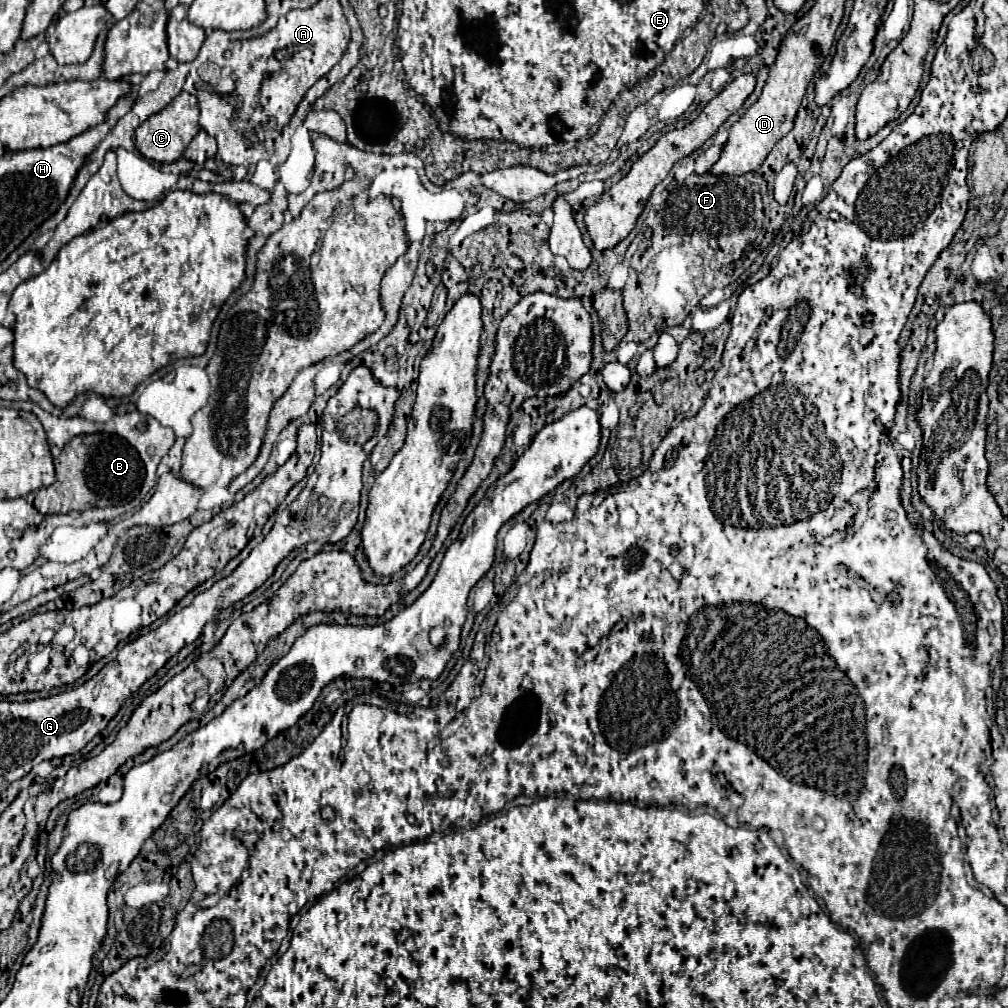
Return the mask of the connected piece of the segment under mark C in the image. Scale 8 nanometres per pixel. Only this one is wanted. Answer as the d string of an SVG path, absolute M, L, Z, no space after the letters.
M186 91L178 93L172 103L168 107L164 107L162 111L150 115L138 129L136 129L136 149L152 161L158 163L172 163L178 161L184 153L184 149L188 147L188 143L194 139L194 135L200 131L198 125L198 99Z

